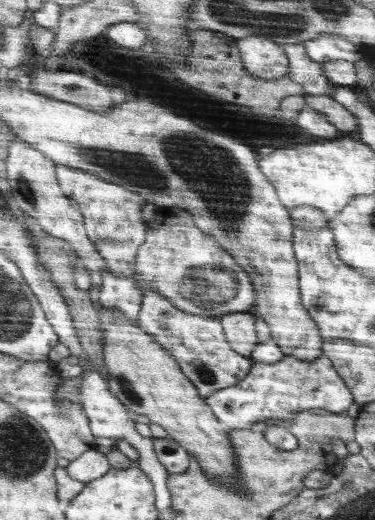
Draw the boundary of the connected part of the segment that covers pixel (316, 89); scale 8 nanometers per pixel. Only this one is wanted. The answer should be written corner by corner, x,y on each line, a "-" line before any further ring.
303,43
283,45
288,57
289,79
304,87
306,94
332,97
336,86
325,74
323,65
311,60

